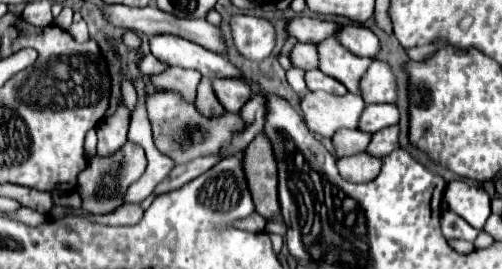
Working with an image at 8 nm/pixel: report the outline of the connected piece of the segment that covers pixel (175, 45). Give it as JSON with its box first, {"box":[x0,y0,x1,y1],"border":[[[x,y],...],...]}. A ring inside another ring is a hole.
{"box":[149,34,247,80],"border":[[[161,34],[149,38],[151,54],[167,66],[193,68],[199,70],[205,78],[239,78],[247,80],[243,72],[233,66],[225,56],[211,52],[199,44],[187,42],[185,38]]]}

